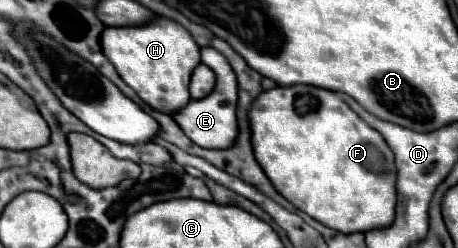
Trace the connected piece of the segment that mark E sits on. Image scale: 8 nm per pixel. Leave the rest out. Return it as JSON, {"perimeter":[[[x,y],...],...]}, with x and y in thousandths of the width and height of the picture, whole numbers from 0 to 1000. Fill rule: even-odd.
{"perimeter":[[[456,185],[439,194],[439,250],[461,266],[461,282],[474,306],[469,371],[461,371],[461,387],[448,387],[443,403],[413,403],[408,427],[400,427],[391,452],[378,452],[378,476],[400,516],[404,548],[417,556],[430,589],[439,589],[439,597],[496,597],[509,581],[504,565],[513,565],[513,548],[517,548],[517,476],[513,476],[517,323],[513,323],[513,290],[504,282],[504,266],[487,218],[478,218],[469,194],[456,194]]]}

